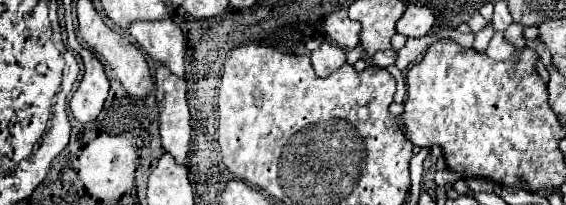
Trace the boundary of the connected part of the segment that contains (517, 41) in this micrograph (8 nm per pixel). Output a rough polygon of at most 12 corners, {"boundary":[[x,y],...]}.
{"boundary":[[521,23],[509,25],[505,39],[515,47],[526,45]]}

